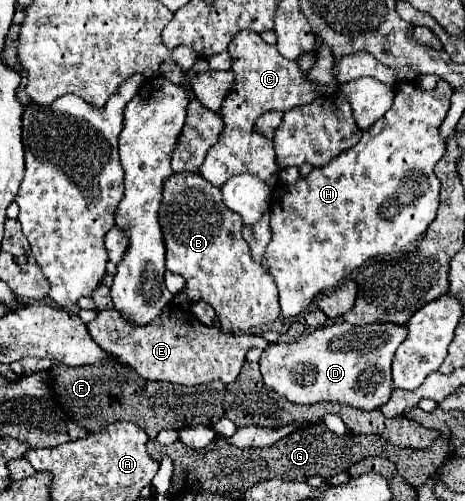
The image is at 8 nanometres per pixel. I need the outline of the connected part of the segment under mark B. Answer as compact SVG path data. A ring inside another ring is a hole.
M172 173L164 183L160 225L162 225L164 241L166 241L166 269L176 275L182 275L186 281L184 287L174 295L176 303L206 301L208 305L214 307L220 329L226 333L248 331L252 327L272 323L280 317L278 289L276 289L274 277L262 267L262 263L256 263L252 259L248 243L242 237L242 219L240 219L240 215L236 215L234 211L224 207L218 187L212 187L200 175Z

